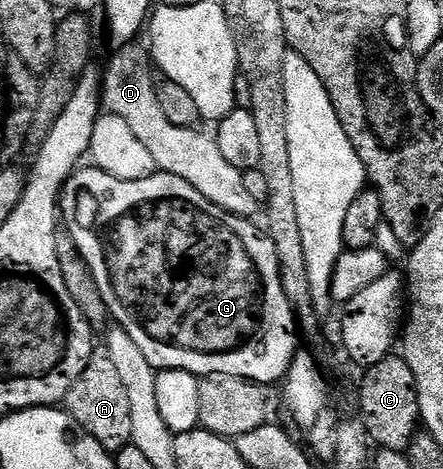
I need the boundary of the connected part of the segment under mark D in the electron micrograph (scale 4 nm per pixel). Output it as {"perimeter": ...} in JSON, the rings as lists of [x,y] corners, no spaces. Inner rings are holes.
{"perimeter":[[[132,42],[120,47],[116,52],[119,53],[107,64],[107,73],[104,71],[101,76],[102,107],[110,115],[125,118],[125,122],[129,122],[133,134],[137,134],[139,141],[149,149],[149,154],[153,154],[153,162],[158,171],[168,172],[185,182],[189,182],[189,186],[193,186],[193,190],[197,190],[197,194],[209,198],[209,202],[213,202],[213,206],[221,206],[221,210],[225,210],[229,214],[244,218],[254,217],[254,212],[259,212],[261,206],[257,202],[253,202],[253,197],[249,195],[249,190],[245,187],[244,171],[231,166],[228,159],[219,152],[216,137],[211,134],[206,136],[205,133],[199,132],[200,130],[196,130],[194,127],[175,126],[165,118],[157,98],[157,82],[151,77],[153,61],[150,51],[144,45],[142,48],[139,42]]]}

